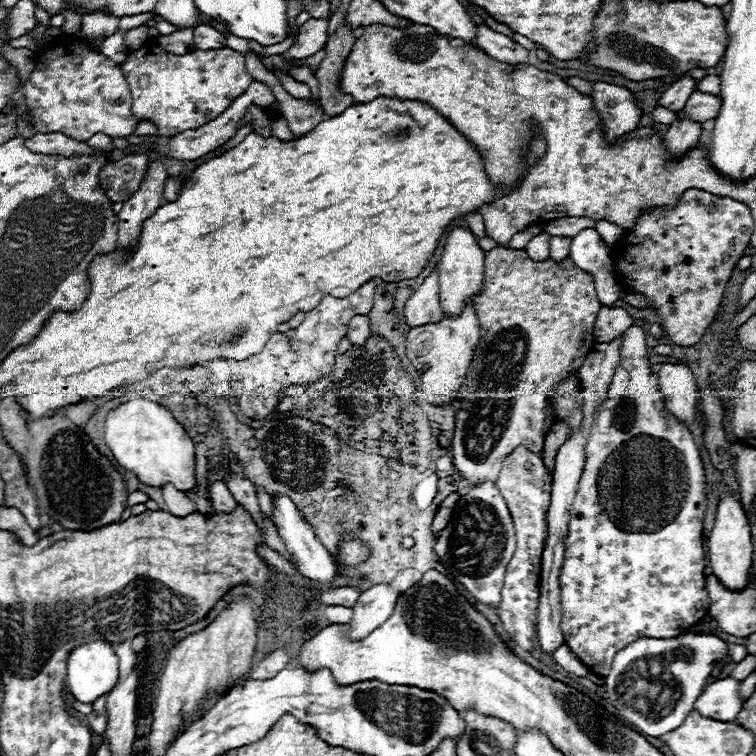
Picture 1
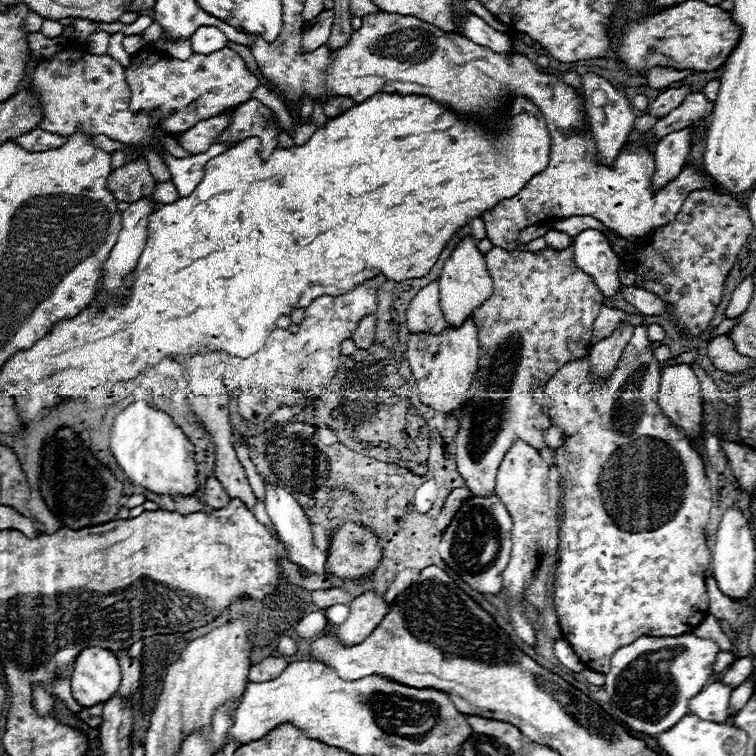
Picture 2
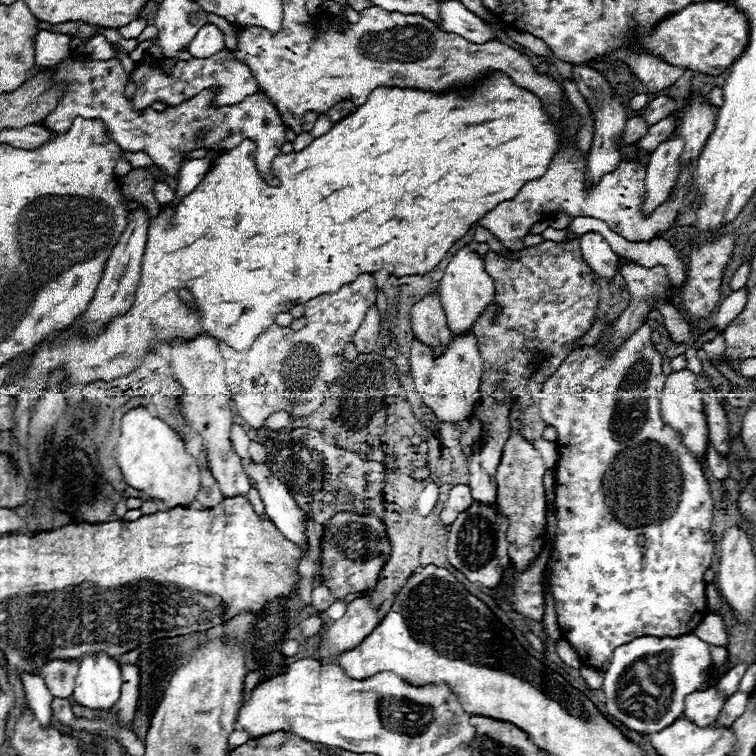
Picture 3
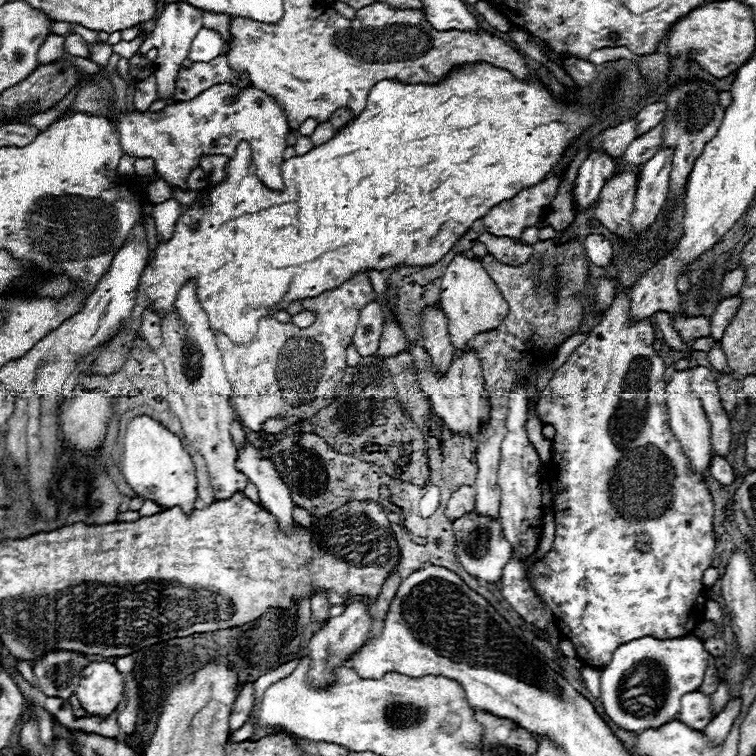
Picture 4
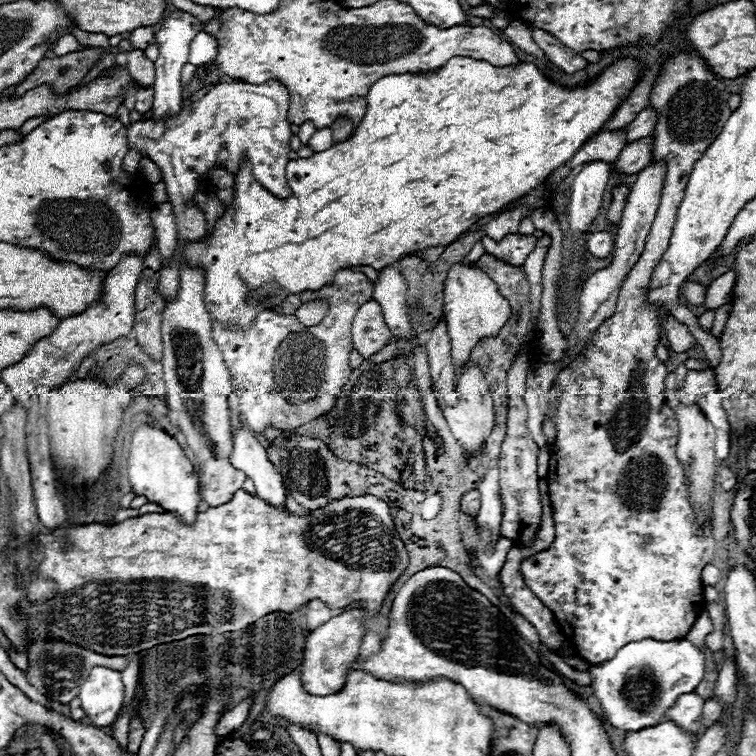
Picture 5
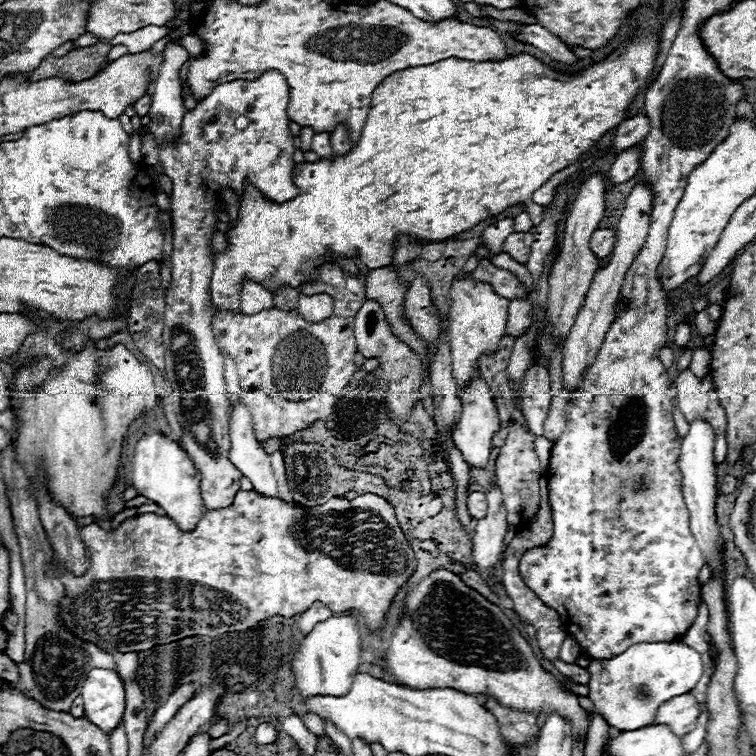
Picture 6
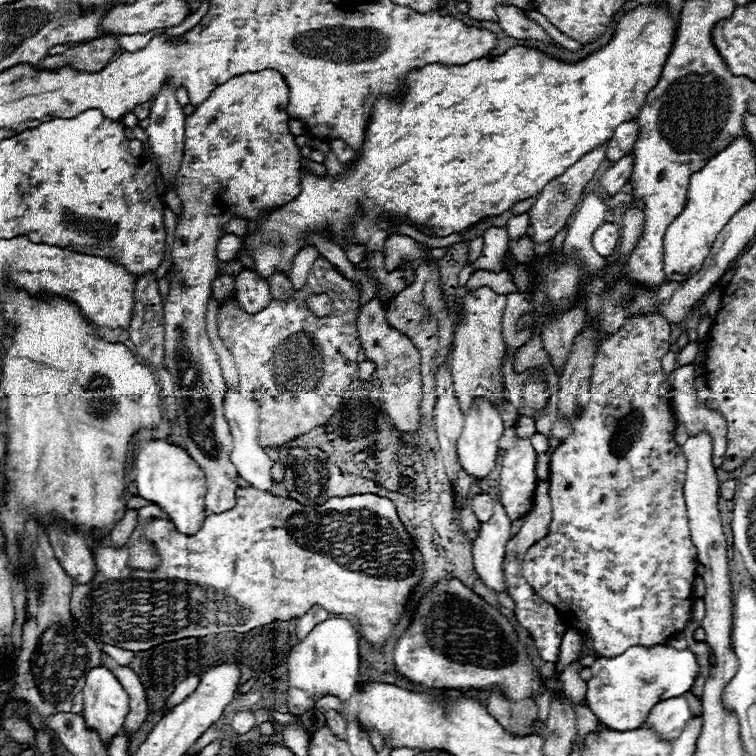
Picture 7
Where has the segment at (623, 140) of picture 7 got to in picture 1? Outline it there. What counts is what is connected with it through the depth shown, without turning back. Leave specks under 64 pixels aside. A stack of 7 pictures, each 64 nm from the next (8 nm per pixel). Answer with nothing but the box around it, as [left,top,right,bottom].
[660,76,696,110]

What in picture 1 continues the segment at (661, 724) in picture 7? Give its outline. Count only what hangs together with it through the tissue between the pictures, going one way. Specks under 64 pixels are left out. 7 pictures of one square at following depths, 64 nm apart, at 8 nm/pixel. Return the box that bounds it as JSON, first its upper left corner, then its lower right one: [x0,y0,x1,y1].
[694,678,744,722]

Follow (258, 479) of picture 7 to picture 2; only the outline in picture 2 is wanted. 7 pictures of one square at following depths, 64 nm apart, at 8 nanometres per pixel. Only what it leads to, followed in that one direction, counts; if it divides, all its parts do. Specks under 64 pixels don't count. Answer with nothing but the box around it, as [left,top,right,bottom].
[266,484,328,576]

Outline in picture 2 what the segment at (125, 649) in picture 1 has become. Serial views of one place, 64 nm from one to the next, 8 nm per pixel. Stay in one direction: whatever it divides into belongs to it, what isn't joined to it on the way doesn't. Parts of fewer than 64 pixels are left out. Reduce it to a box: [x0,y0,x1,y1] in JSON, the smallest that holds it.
[118,650,140,696]

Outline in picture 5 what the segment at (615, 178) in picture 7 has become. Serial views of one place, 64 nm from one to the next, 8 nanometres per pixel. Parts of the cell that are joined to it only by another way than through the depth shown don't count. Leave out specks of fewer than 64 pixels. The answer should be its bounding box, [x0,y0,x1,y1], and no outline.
[614,134,654,174]

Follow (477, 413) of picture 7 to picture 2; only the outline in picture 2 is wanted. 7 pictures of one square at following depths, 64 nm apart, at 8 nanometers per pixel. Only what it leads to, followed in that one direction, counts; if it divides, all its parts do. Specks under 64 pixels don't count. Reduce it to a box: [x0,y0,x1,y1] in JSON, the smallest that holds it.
[406,318,478,412]

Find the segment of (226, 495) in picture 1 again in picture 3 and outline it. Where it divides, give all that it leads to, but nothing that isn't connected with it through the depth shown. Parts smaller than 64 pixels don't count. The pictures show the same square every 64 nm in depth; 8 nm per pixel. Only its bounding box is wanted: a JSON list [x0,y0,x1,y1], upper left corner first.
[196,470,224,508]

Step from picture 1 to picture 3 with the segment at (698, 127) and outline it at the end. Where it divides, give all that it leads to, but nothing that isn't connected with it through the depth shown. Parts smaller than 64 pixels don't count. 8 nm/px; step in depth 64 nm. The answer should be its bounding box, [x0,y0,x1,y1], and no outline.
[646,138,684,212]

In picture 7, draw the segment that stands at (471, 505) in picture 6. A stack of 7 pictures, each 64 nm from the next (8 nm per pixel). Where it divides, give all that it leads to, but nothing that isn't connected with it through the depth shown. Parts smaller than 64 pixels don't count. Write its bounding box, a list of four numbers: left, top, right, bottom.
[472,494,494,522]

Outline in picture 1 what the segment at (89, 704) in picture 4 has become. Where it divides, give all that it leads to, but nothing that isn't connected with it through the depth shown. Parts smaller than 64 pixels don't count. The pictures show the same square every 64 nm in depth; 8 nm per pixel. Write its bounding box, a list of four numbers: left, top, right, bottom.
[66,640,118,704]

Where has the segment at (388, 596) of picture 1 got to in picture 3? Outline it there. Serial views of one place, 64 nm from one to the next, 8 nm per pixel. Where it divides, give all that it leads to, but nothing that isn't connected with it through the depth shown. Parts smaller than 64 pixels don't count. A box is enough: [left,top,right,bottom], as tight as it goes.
[318,596,380,662]

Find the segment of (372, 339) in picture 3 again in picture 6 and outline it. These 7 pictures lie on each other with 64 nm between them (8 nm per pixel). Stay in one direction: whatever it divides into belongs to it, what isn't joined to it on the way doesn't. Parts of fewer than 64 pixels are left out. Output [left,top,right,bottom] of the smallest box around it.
[354,300,420,418]

